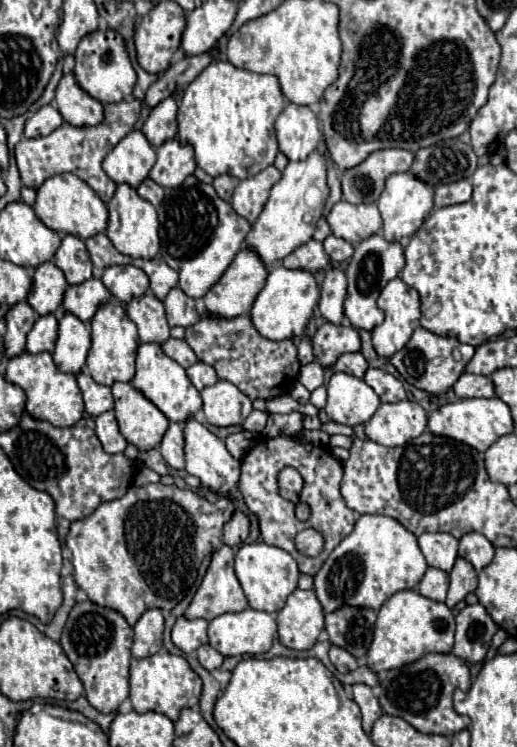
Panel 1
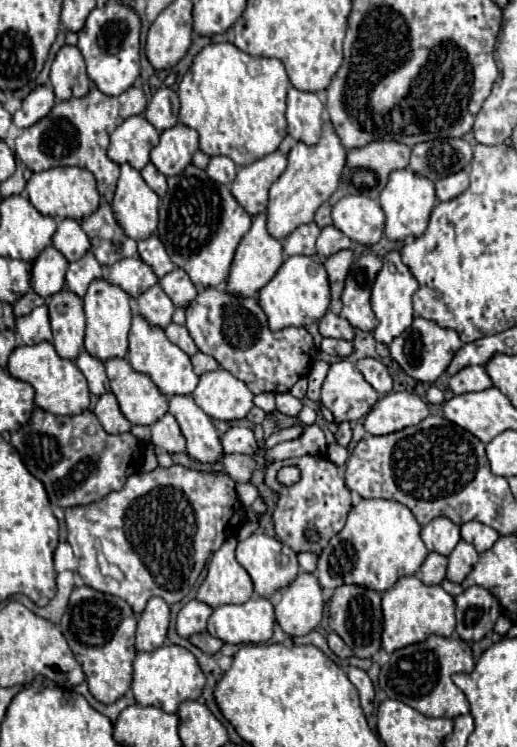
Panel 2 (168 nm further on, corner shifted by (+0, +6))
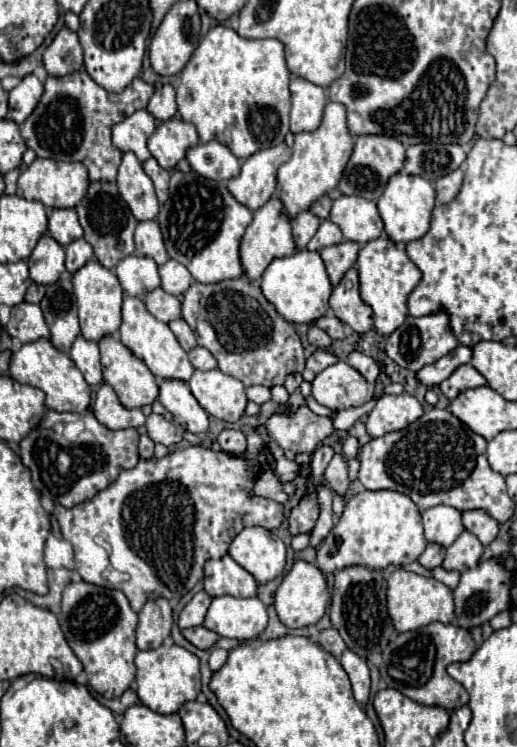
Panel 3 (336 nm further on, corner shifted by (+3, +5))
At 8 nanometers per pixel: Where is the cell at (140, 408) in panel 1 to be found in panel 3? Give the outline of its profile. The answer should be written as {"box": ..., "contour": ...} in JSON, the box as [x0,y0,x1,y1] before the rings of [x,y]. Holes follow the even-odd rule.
{"box":[99,336,159,408],"contour":[[[105,336],[99,340],[99,350],[101,350],[101,364],[103,364],[103,380],[117,392],[119,402],[125,408],[141,408],[145,404],[153,404],[159,386],[155,382],[153,372],[145,366],[141,358],[137,358],[117,336]]]}

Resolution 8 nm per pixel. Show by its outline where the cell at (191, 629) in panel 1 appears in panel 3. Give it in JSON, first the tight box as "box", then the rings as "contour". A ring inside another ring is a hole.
{"box":[177,590,211,630],"contour":[[[205,590],[197,592],[197,594],[189,600],[189,604],[181,610],[181,614],[179,614],[179,622],[177,622],[177,624],[181,626],[181,630],[203,624],[203,618],[205,618],[205,614],[207,614],[209,604],[211,604],[211,596],[205,594]]]}

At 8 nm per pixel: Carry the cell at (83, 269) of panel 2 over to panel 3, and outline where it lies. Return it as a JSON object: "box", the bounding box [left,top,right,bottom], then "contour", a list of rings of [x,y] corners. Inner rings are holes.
{"box":[65,238,93,274],"contour":[[[77,238],[73,240],[69,246],[65,246],[65,252],[67,252],[67,270],[73,274],[75,270],[79,270],[87,260],[93,258],[93,248],[89,246],[89,242],[85,242],[83,238]]]}

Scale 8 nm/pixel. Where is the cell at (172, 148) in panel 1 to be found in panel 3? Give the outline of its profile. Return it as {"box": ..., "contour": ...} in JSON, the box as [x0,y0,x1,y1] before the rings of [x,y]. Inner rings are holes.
{"box":[149,118,199,170],"contour":[[[169,118],[157,126],[149,138],[149,150],[157,162],[173,170],[175,164],[185,158],[185,150],[199,142],[197,128],[181,118]]]}

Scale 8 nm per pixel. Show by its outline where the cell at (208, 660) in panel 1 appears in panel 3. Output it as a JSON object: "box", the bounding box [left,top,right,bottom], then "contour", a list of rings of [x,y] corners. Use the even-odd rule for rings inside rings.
{"box":[183,626,217,650],"contour":[[[193,626],[193,628],[185,628],[183,630],[183,636],[193,644],[197,646],[199,650],[209,650],[215,646],[217,642],[217,634],[213,630],[207,630],[205,626]]]}

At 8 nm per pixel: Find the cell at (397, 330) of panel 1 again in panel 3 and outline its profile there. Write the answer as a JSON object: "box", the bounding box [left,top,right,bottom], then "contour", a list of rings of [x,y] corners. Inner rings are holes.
{"box":[357,238,421,336],"contour":[[[377,238],[361,246],[357,258],[357,272],[361,282],[361,298],[375,312],[375,330],[381,336],[389,336],[407,318],[407,296],[419,284],[421,270],[409,260],[407,252],[399,250],[389,238]]]}

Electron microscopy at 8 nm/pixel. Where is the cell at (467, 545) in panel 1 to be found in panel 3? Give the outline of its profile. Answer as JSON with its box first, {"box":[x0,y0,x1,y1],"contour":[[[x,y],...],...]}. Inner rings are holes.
{"box":[463,510,499,546],"contour":[[[465,510],[463,512],[463,526],[473,532],[483,546],[487,546],[491,540],[495,540],[499,532],[499,522],[485,514],[485,510]]]}

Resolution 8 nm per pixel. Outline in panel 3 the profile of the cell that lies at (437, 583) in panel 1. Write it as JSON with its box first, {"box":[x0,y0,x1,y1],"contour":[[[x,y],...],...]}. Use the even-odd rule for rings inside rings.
{"box":[419,544,445,570],"contour":[[[427,544],[427,548],[419,556],[419,564],[431,570],[435,566],[441,566],[443,558],[445,558],[445,548],[441,544]]]}

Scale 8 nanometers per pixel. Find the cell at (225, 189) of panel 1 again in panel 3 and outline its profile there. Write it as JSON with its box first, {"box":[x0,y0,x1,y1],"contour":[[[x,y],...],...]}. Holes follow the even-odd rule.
{"box":[185,140,241,182],"contour":[[[217,140],[191,146],[185,152],[185,158],[193,172],[209,180],[223,182],[223,180],[235,178],[241,172],[239,158],[229,150],[229,146]]]}

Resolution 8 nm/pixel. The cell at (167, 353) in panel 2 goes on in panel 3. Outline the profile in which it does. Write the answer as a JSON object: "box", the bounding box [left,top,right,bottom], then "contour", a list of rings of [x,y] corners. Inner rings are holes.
{"box":[119,296,193,380],"contour":[[[125,296],[123,298],[123,306],[121,306],[121,328],[119,328],[119,336],[121,342],[139,358],[145,360],[145,364],[149,366],[149,370],[153,372],[153,376],[157,380],[165,380],[165,378],[177,378],[177,380],[189,380],[193,374],[193,366],[187,358],[187,352],[181,348],[181,344],[177,342],[175,334],[169,330],[169,326],[157,318],[153,318],[153,314],[149,314],[149,310],[145,308],[145,302],[141,298],[131,298]]]}

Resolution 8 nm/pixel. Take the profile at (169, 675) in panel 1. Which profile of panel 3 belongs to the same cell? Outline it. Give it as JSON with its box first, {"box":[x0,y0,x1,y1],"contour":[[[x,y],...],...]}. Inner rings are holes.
{"box":[135,644,201,714],"contour":[[[177,644],[137,652],[135,666],[137,666],[137,696],[145,706],[149,706],[159,714],[175,714],[185,702],[195,700],[197,694],[201,692],[199,658]]]}

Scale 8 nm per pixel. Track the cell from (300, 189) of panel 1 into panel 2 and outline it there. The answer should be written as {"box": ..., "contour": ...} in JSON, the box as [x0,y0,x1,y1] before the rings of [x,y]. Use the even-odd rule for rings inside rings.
{"box":[266,121,346,239],"contour":[[[328,121],[324,123],[320,141],[316,145],[308,147],[304,143],[296,143],[288,153],[286,171],[270,187],[270,203],[266,211],[268,233],[276,239],[284,239],[300,225],[312,223],[316,209],[324,201],[328,201],[328,197],[336,191],[344,163],[346,163],[346,149],[342,147],[340,139],[336,137]]]}

